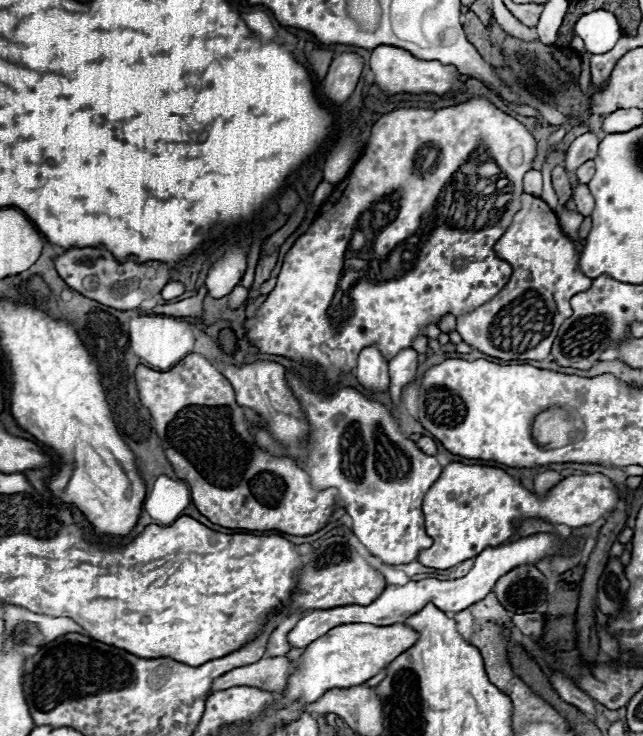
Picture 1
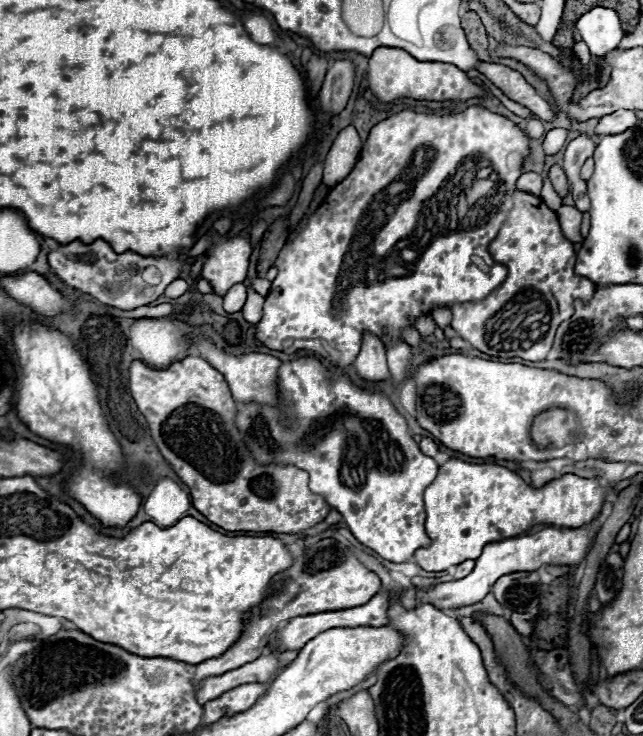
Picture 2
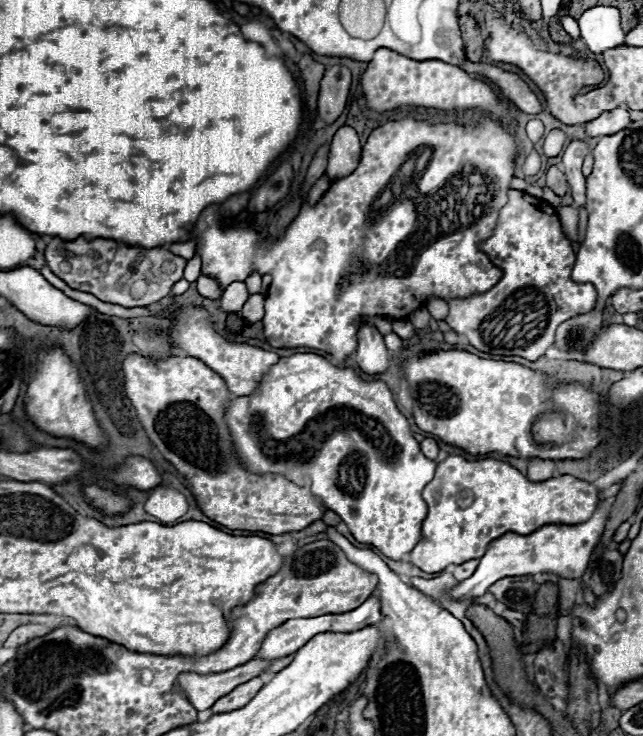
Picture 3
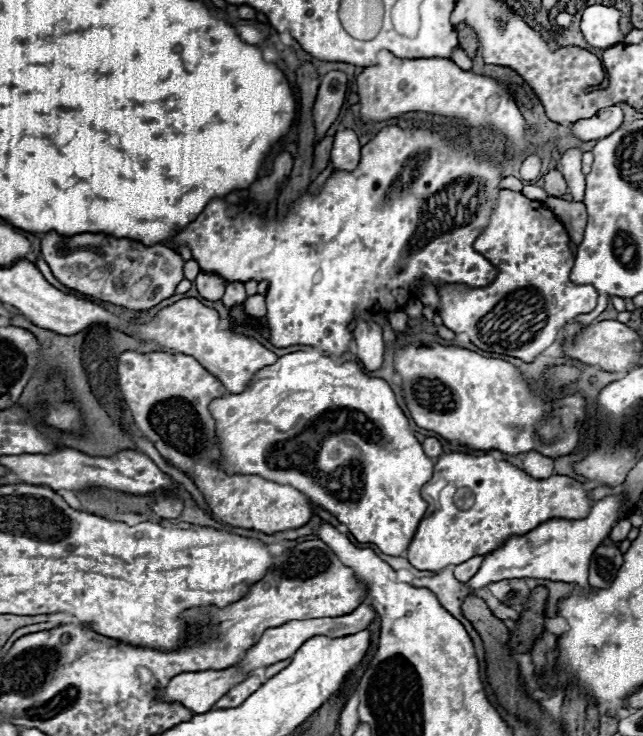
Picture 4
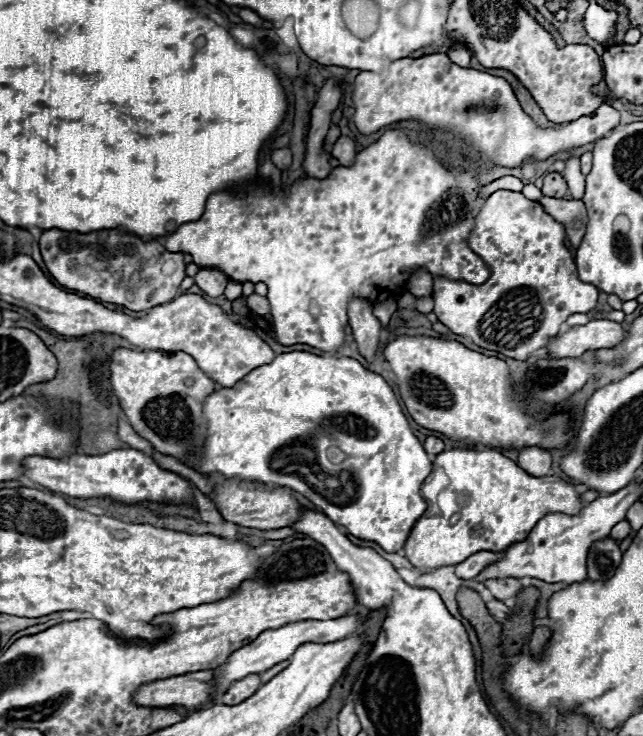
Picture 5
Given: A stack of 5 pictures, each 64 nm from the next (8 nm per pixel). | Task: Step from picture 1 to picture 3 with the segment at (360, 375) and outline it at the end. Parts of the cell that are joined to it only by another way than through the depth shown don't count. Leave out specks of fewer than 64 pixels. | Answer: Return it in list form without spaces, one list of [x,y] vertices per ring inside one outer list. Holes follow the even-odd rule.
[[[362,324],[358,328],[358,350],[356,362],[366,374],[380,374],[388,368],[388,350],[384,346],[384,336],[378,328]]]

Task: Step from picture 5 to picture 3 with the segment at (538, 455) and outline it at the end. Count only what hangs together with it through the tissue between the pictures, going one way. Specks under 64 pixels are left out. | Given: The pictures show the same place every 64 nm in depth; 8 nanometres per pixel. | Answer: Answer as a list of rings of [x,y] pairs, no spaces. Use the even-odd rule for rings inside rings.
[[[530,458],[528,460],[528,478],[532,482],[542,482],[554,476],[554,462],[542,460],[542,458]]]

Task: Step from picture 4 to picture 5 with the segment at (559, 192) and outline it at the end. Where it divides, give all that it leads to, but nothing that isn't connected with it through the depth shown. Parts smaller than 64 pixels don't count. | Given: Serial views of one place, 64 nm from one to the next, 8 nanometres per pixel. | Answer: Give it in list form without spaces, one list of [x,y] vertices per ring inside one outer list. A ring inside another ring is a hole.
[[[552,172],[544,178],[544,186],[542,186],[544,196],[552,196],[552,198],[564,198],[566,196],[566,180],[562,178],[562,174]]]

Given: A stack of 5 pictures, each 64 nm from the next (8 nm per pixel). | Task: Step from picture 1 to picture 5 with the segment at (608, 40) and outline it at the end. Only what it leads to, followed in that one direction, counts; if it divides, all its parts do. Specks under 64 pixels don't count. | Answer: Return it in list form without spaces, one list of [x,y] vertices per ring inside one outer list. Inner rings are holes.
[[[590,3],[584,15],[584,28],[590,38],[604,44],[610,36],[614,36],[614,22],[618,14],[605,10],[596,3]]]

